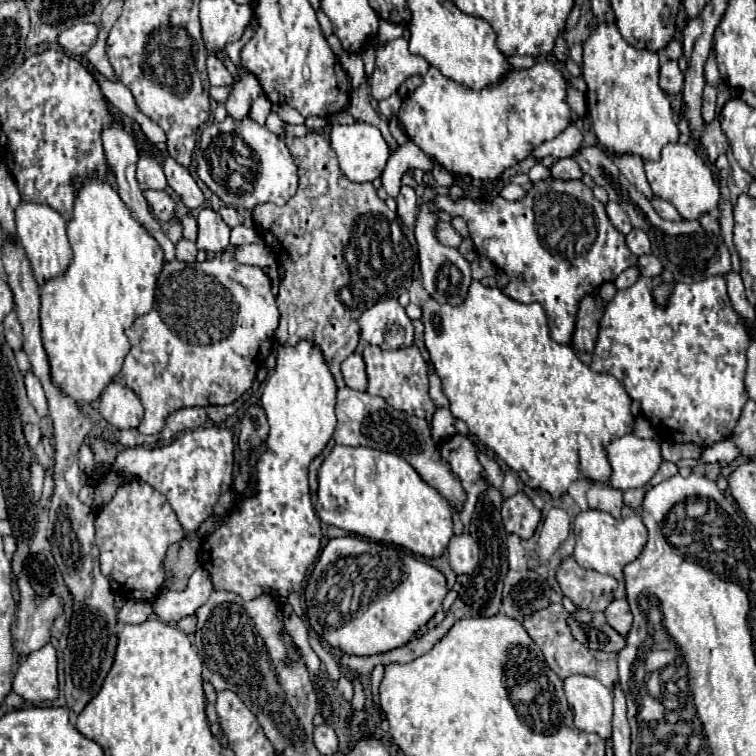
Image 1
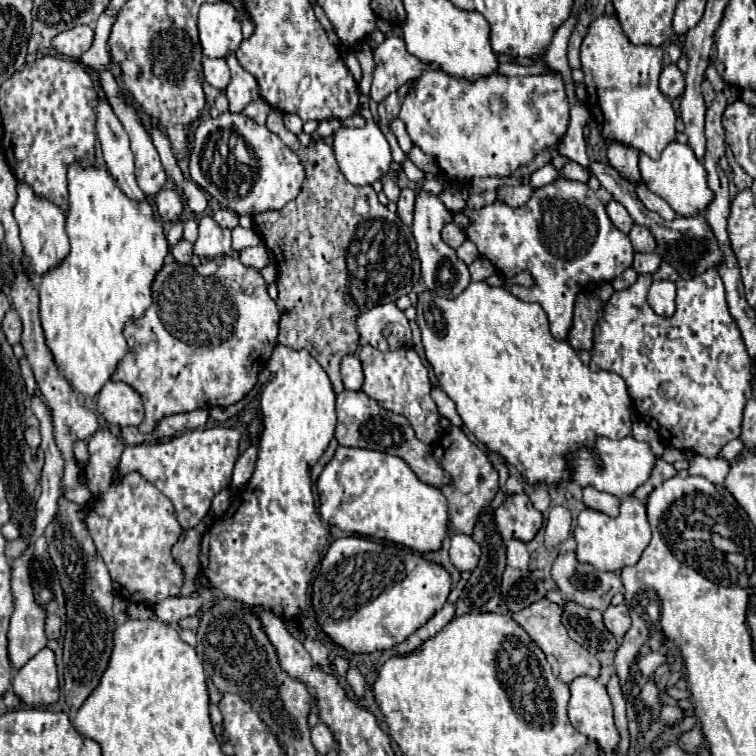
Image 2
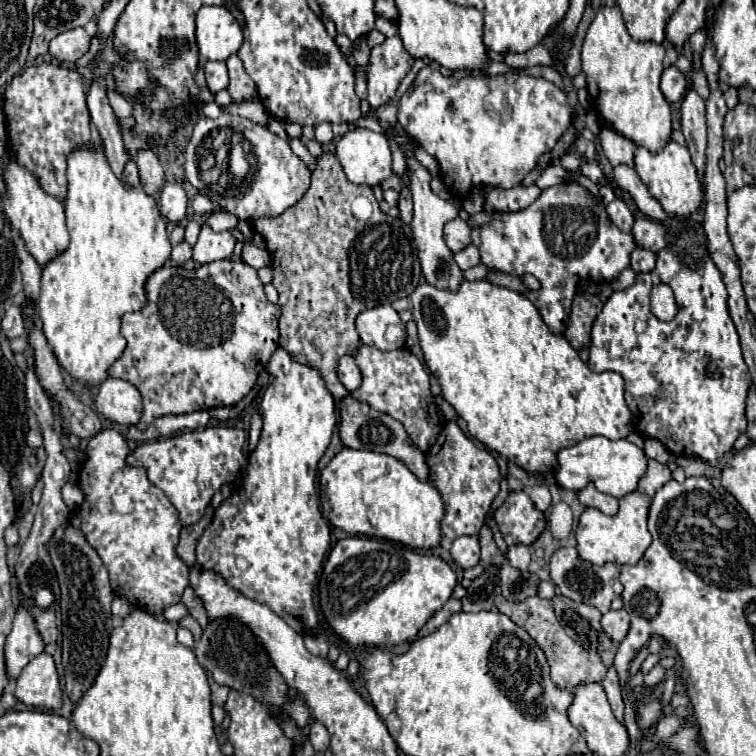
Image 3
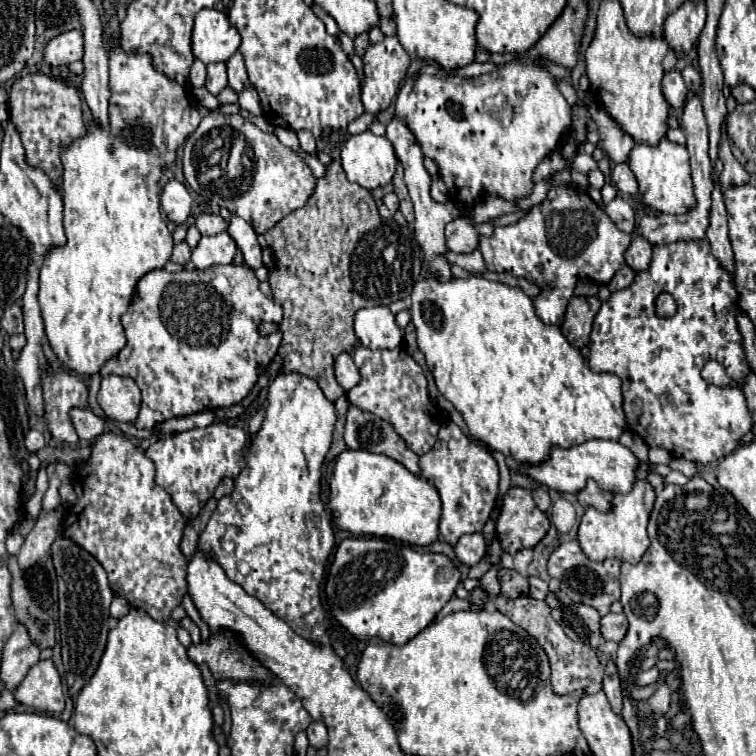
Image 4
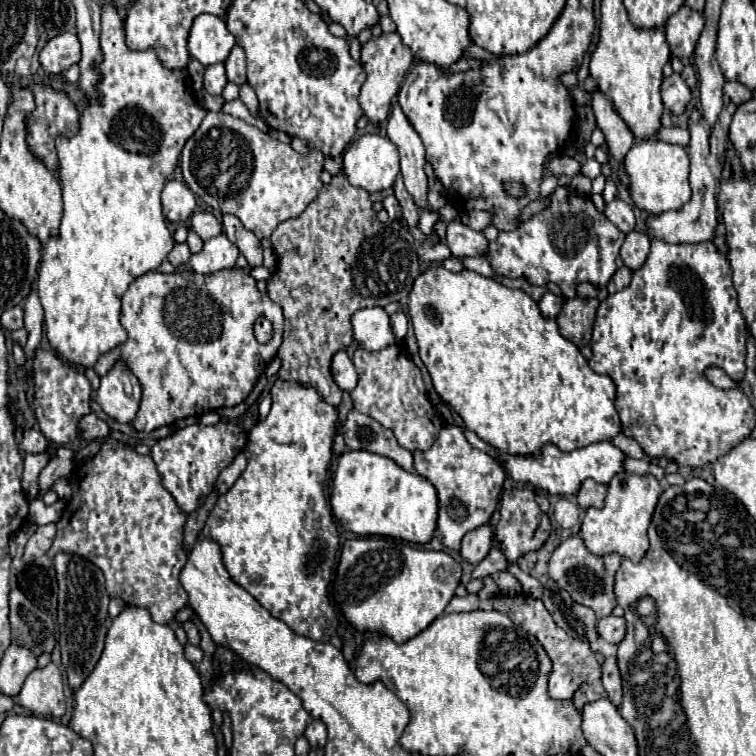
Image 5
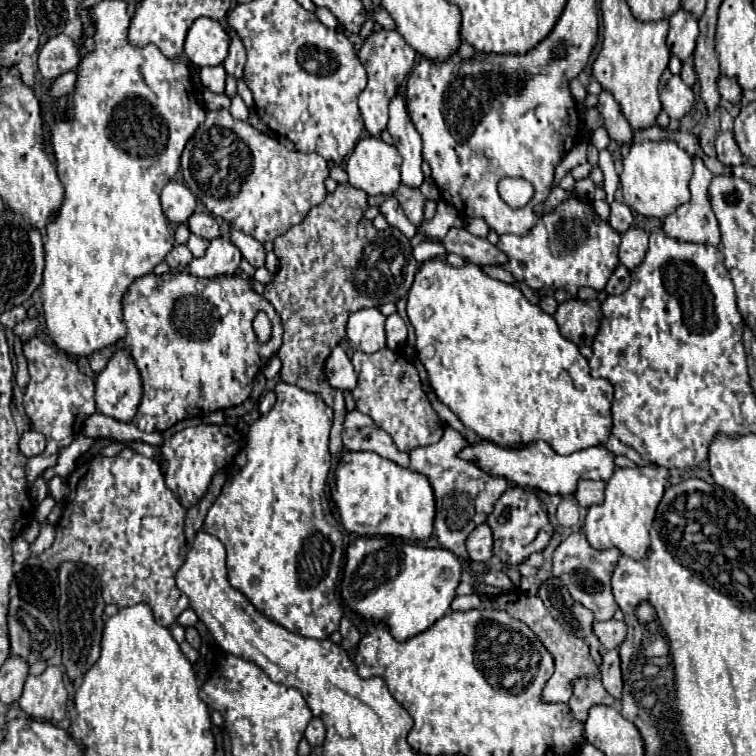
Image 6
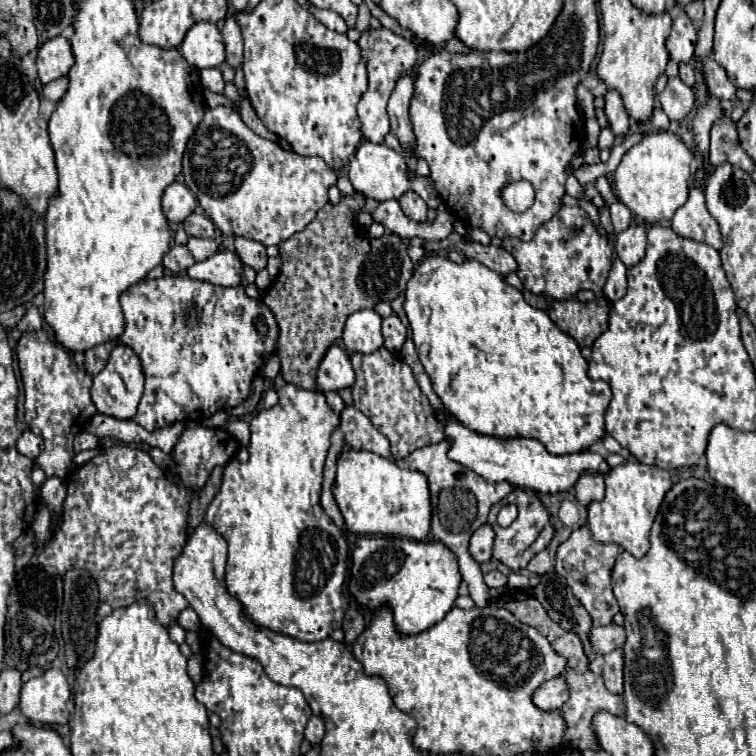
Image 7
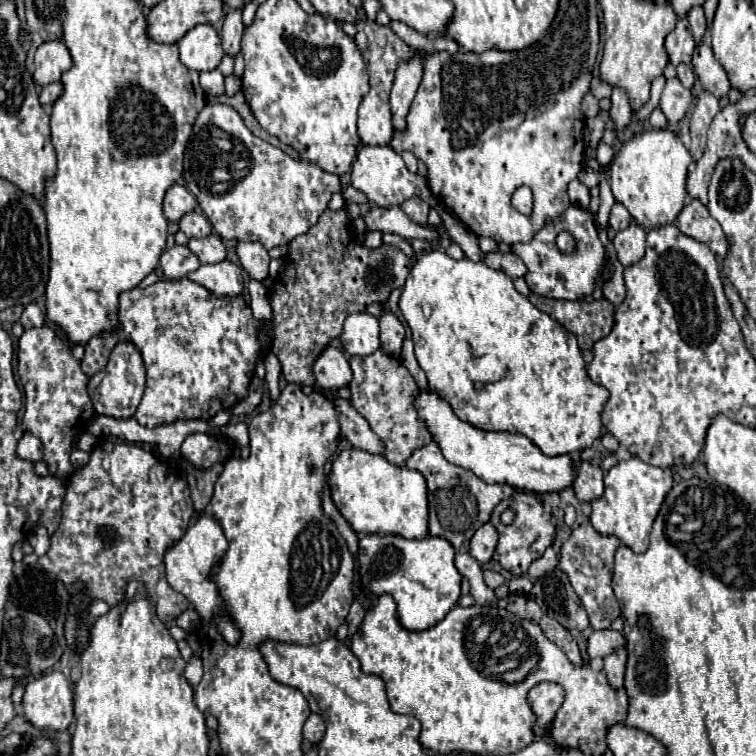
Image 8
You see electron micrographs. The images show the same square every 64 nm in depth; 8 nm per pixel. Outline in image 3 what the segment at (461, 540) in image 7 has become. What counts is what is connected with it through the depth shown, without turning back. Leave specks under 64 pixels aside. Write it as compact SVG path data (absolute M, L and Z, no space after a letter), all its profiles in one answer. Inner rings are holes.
M448 422L436 438L434 446L428 450L428 466L432 470L432 484L440 490L446 504L442 534L450 540L464 534L478 534L486 520L490 504L500 490L500 470L492 454L488 450L480 450L458 428L456 422Z

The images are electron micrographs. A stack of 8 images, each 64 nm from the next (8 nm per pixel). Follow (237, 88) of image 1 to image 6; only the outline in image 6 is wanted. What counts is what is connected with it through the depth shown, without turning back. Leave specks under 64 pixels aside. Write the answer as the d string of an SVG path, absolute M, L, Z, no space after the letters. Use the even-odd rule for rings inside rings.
M228 28L228 34L232 38L232 44L230 44L230 52L228 52L228 58L224 60L224 68L228 72L228 76L232 76L234 80L240 80L244 76L244 64L246 64L246 50L244 50L244 44L242 40L236 36L236 32L232 32Z

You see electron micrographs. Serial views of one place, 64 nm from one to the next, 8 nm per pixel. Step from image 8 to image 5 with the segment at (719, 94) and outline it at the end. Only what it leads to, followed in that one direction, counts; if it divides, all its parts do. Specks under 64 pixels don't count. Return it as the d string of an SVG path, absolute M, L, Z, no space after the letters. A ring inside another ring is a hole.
M726 82L724 94L728 94L734 104L742 104L752 98L752 90L748 90L748 88L744 88L744 84L736 84L736 82Z

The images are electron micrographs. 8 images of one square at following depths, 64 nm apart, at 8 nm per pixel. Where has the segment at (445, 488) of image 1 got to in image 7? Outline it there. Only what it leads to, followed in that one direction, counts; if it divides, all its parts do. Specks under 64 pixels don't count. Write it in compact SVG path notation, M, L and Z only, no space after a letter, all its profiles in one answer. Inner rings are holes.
M346 406L340 418L340 428L344 432L344 440L354 450L368 450L384 458L392 458L390 442L384 434L380 434L368 416L364 416L354 406Z

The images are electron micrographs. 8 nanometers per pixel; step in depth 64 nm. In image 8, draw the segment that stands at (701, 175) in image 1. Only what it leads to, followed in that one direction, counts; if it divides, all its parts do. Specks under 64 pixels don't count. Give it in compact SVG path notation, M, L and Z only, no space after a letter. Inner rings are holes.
M670 130L642 132L618 146L610 168L610 184L616 202L624 204L644 228L672 224L686 204L686 176L692 158L680 138Z

